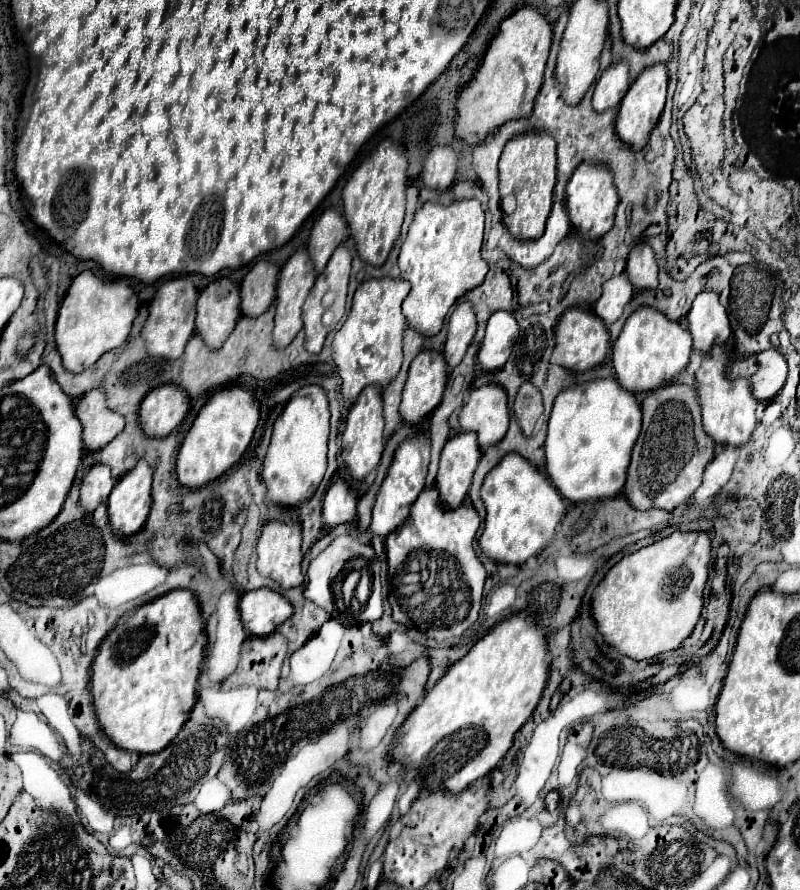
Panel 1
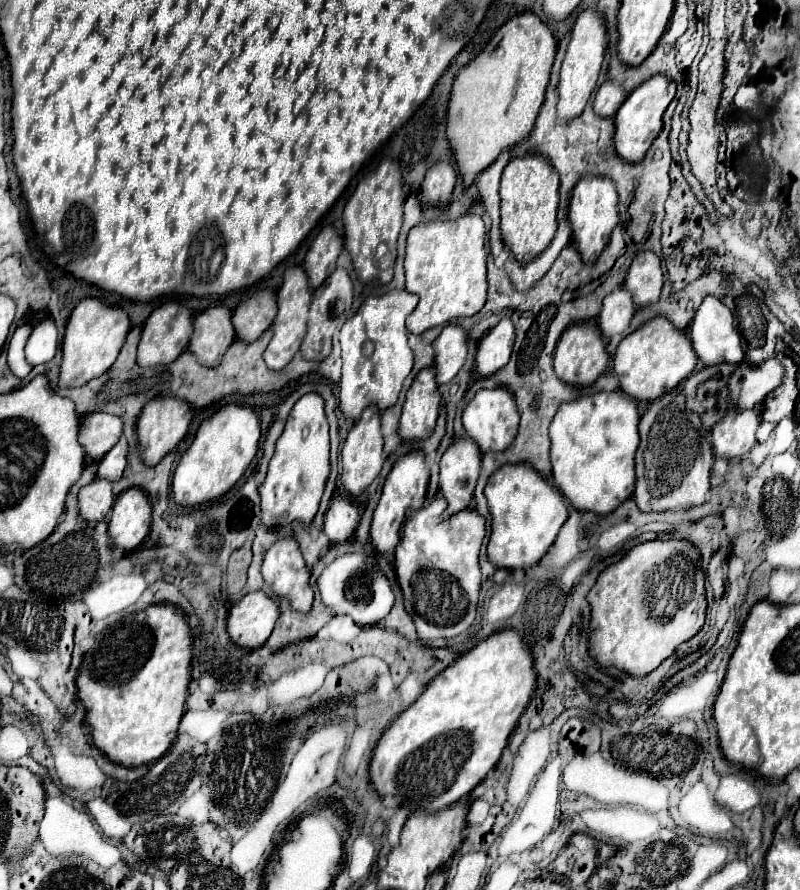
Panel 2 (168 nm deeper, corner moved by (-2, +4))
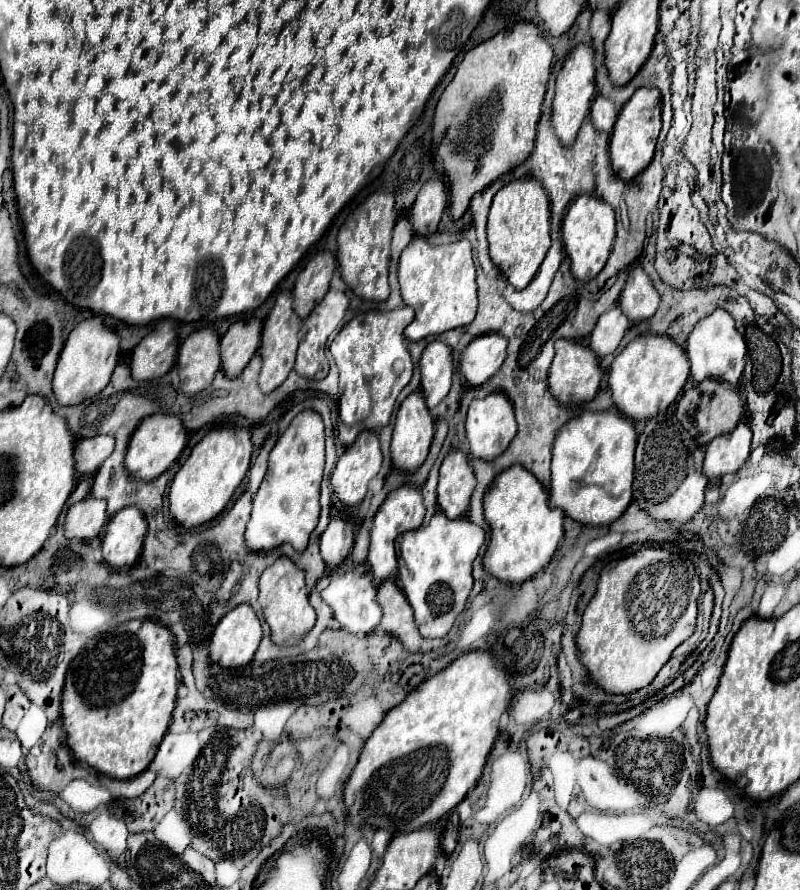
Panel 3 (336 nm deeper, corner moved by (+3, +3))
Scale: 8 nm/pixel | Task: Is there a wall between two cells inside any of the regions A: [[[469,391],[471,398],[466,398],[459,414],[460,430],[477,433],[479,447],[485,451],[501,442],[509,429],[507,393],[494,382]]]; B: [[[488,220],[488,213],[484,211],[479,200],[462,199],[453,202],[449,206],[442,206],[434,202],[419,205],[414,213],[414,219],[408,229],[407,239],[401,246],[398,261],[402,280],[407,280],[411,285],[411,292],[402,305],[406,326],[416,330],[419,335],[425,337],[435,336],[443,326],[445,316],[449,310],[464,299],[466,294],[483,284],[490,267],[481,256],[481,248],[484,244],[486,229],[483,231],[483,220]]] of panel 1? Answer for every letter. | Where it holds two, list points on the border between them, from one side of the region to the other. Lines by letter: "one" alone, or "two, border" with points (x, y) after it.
A: one
B: one

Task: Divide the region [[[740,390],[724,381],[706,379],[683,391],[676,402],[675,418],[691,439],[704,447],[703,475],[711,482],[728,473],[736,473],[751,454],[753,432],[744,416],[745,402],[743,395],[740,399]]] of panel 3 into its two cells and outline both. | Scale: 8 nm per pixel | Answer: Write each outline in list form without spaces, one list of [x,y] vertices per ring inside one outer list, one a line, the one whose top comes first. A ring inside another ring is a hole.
[[[706,379],[681,393],[676,402],[675,418],[698,446],[705,447],[716,436],[733,431],[745,419],[745,402],[743,395],[740,399],[740,390],[740,387],[730,387],[724,381]]]
[[[746,419],[725,435],[716,436],[704,447],[703,475],[711,482],[736,473],[751,454],[752,429]]]

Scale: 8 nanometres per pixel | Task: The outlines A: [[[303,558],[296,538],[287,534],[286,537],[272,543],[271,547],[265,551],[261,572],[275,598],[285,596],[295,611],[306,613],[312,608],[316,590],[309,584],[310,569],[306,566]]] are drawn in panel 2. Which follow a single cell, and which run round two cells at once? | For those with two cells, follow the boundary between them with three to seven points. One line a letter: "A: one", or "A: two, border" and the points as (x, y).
A: one

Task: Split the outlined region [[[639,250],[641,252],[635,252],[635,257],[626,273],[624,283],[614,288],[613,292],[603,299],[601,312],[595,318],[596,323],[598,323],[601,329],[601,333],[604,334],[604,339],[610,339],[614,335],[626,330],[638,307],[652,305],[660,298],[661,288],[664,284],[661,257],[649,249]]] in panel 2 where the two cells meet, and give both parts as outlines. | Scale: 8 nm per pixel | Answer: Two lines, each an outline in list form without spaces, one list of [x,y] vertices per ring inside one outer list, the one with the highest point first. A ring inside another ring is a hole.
[[[649,249],[639,250],[641,252],[635,252],[623,283],[631,292],[637,308],[657,302],[664,284],[661,257]]]
[[[625,285],[614,288],[611,294],[602,301],[601,312],[595,318],[604,339],[610,339],[629,327],[637,307],[633,303],[632,294]]]

